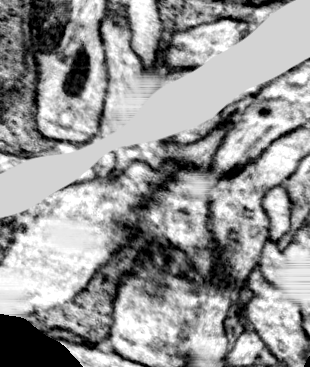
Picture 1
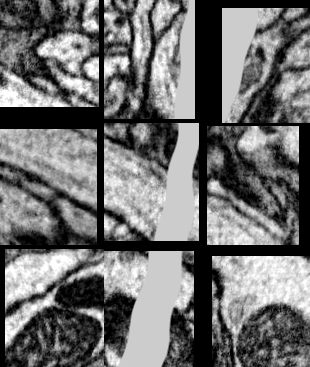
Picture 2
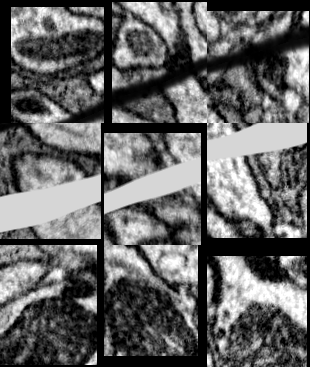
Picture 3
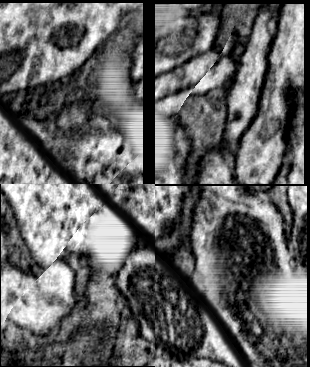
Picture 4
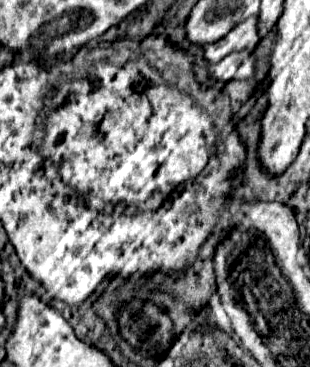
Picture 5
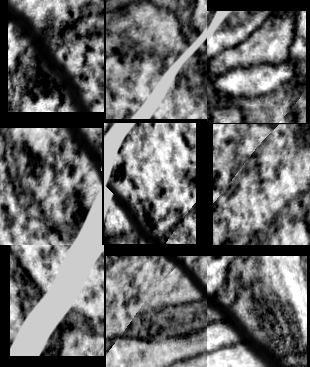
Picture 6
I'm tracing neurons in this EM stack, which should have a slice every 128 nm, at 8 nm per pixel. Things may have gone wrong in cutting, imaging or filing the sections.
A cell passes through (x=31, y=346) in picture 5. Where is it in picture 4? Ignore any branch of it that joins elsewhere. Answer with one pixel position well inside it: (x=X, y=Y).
(x=36, y=292)

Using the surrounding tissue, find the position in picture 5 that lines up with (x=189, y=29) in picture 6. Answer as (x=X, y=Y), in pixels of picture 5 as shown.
(x=205, y=16)

